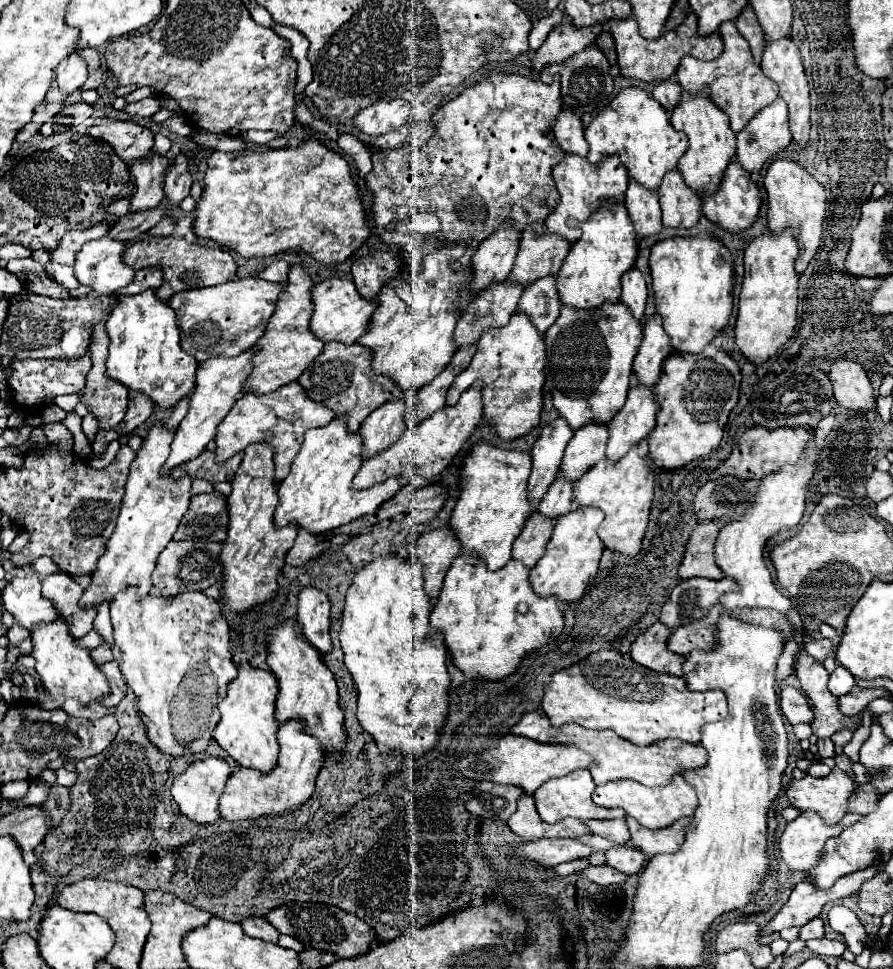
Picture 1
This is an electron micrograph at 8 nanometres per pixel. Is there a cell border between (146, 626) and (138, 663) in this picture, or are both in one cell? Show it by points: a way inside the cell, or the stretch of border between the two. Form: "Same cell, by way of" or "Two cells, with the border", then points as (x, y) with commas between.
Same cell, by way of (149, 644)

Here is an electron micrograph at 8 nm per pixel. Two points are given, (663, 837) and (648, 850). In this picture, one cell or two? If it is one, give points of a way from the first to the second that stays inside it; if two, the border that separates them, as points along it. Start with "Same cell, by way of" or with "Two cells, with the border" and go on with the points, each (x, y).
Same cell, by way of (658, 846)

